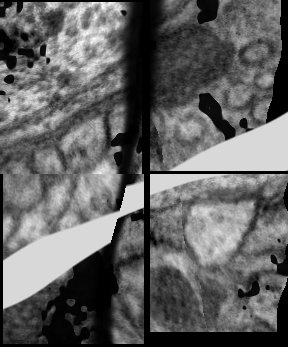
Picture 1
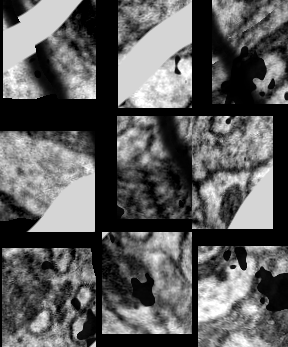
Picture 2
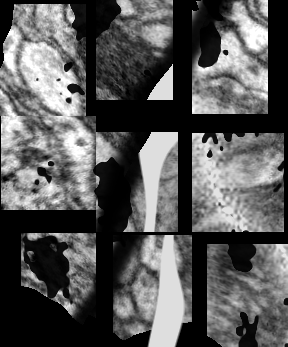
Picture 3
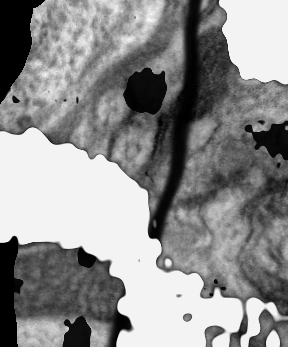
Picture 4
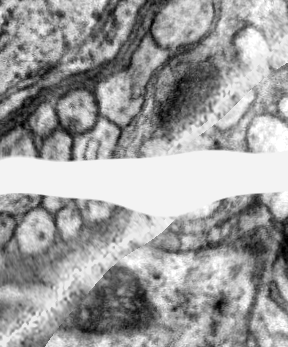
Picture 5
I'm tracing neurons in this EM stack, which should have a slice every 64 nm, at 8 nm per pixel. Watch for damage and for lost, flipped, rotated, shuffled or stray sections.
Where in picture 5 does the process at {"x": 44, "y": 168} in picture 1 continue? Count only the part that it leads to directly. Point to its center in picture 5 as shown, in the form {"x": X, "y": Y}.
{"x": 45, "y": 118}

